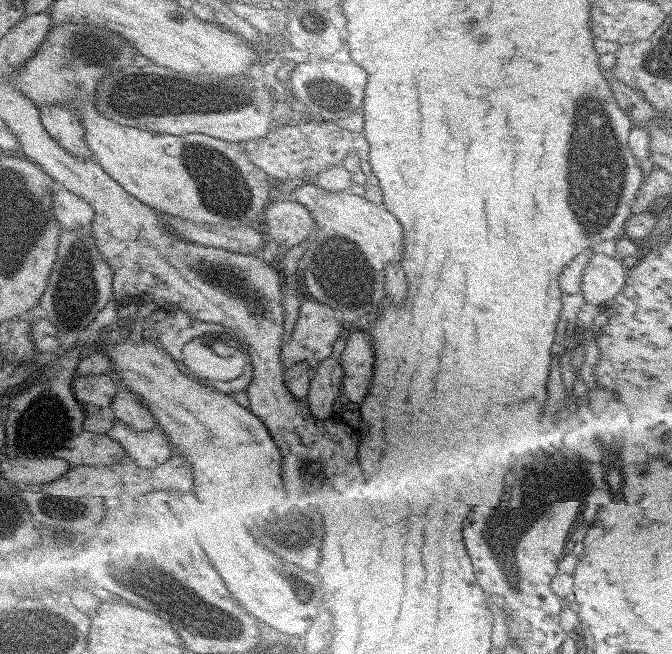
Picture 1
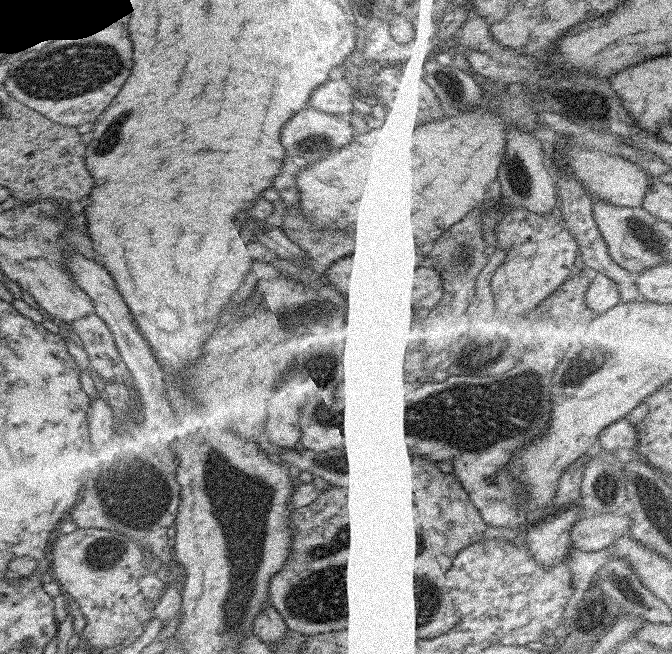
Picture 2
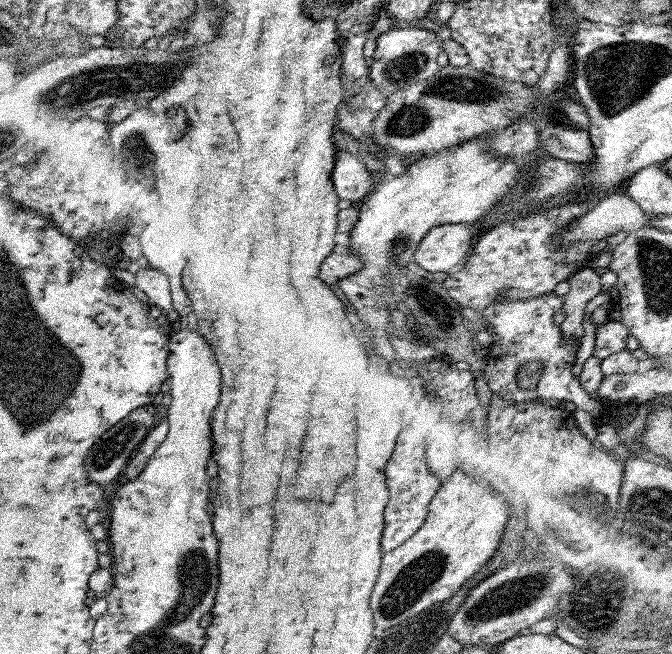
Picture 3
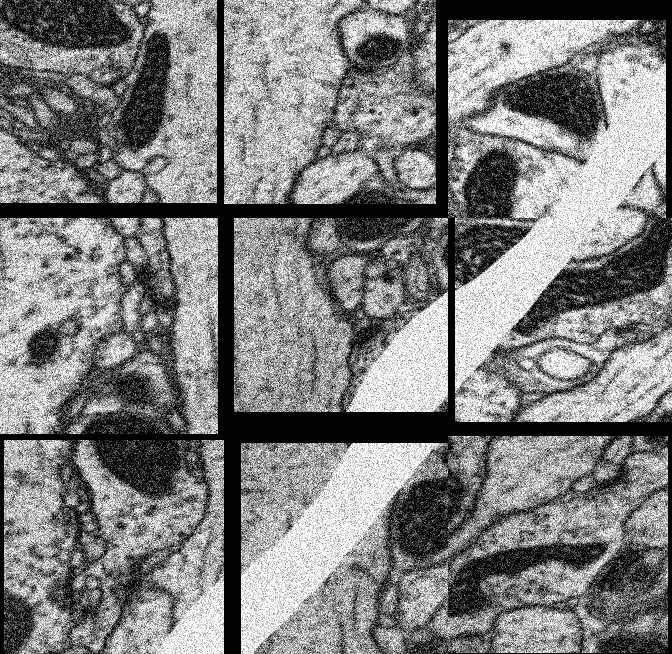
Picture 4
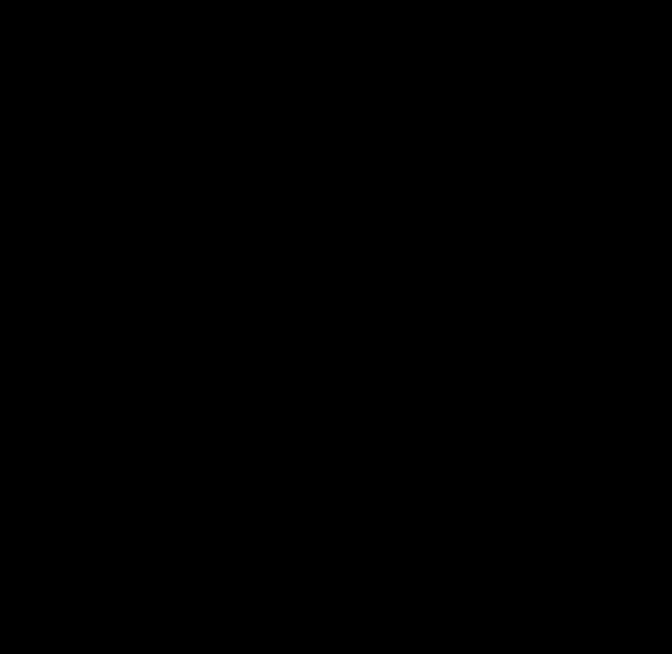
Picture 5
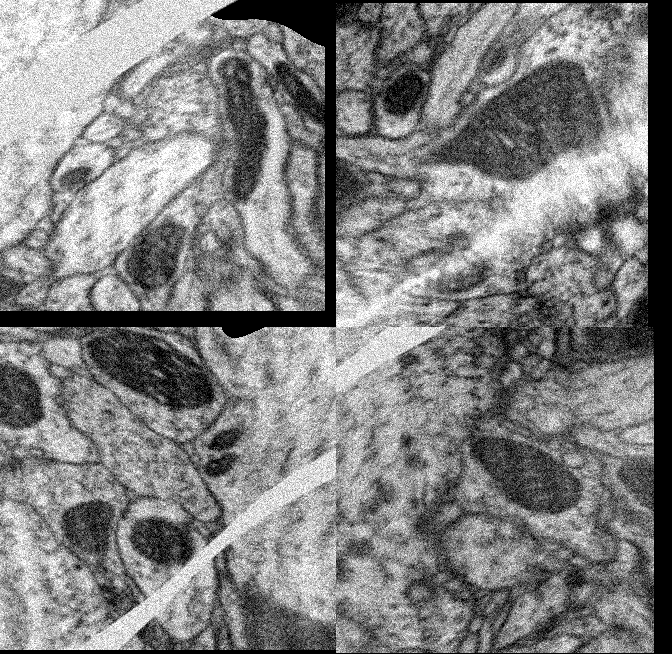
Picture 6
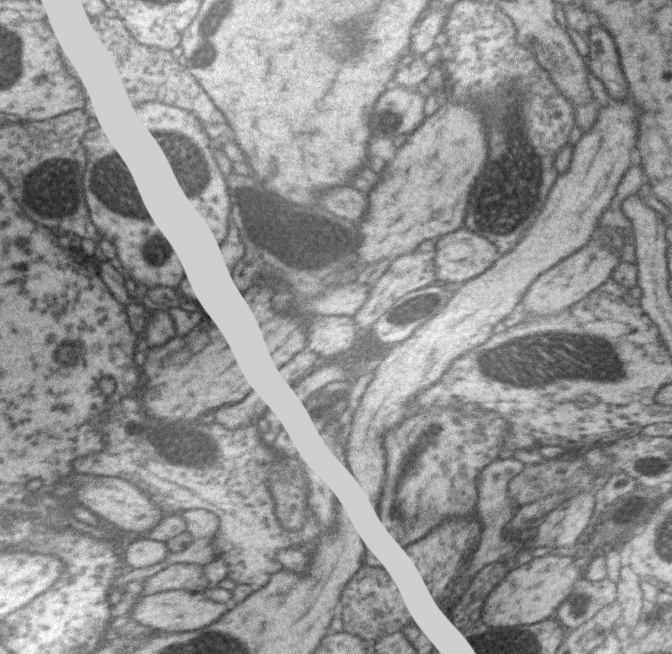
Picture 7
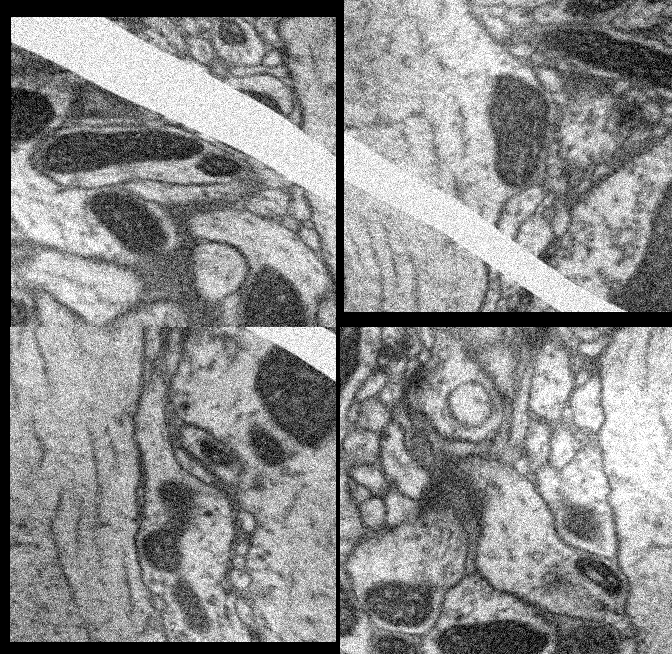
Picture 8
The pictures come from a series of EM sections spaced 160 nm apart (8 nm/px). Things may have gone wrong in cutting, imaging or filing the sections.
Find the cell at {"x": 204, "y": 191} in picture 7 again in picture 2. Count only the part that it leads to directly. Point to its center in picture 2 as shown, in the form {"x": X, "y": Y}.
{"x": 25, "y": 248}

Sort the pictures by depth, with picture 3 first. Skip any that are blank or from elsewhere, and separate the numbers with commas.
3, 8, 1, 4, 2, 6, 7

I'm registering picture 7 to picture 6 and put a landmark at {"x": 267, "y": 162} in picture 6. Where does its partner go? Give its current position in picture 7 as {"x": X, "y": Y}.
{"x": 583, "y": 87}

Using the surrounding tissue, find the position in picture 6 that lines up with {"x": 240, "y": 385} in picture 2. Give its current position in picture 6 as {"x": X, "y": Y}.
{"x": 346, "y": 64}

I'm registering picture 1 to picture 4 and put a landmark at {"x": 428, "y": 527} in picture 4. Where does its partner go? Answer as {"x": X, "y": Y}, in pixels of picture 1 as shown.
{"x": 295, "y": 538}

